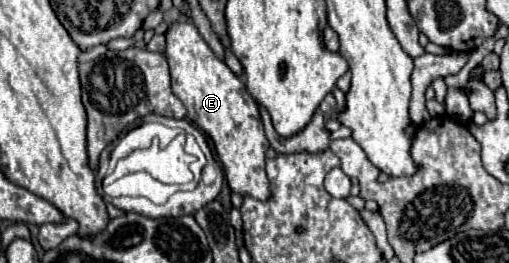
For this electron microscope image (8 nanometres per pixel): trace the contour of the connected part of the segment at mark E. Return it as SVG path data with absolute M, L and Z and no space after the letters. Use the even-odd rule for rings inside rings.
M176 21L166 31L166 59L172 73L172 91L188 109L190 121L210 135L222 169L232 191L266 201L270 197L270 185L266 181L264 159L270 147L256 101L250 97L244 81L236 77L228 65L214 55L214 51L200 37L192 23Z

